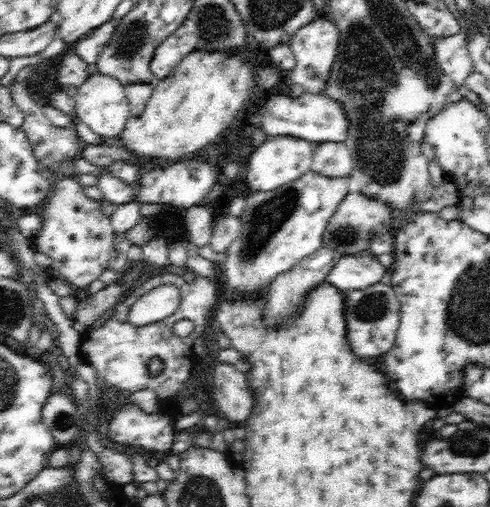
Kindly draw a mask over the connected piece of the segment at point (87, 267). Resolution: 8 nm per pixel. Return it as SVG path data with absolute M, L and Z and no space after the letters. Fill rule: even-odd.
M60 175L54 186L54 192L44 203L40 213L44 216L44 225L32 238L34 249L52 259L47 268L50 277L64 278L83 293L92 281L99 279L101 273L110 268L115 231L110 223L110 216L102 212L105 202L88 198L76 177Z

